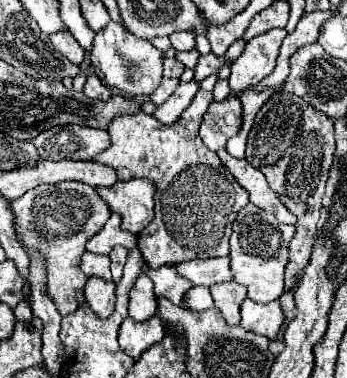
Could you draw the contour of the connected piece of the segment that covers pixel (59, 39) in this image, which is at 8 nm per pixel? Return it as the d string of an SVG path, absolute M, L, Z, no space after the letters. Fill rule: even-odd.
M69 29L59 31L59 33L53 33L53 35L49 35L49 39L51 39L53 47L55 47L57 51L61 51L71 63L79 65L79 63L83 61L85 49L77 43L77 39L73 37L73 33L69 33Z

